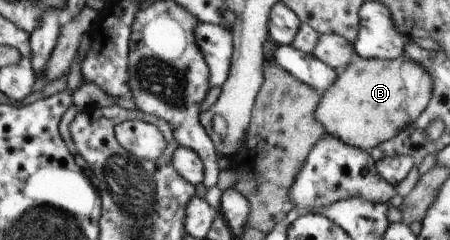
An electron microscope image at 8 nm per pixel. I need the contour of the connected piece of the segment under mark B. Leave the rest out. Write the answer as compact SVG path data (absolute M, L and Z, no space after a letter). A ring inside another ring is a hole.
M355 53L347 68L337 74L336 82L325 90L314 118L342 142L369 151L421 116L433 96L432 77L407 56L392 60L359 58Z

